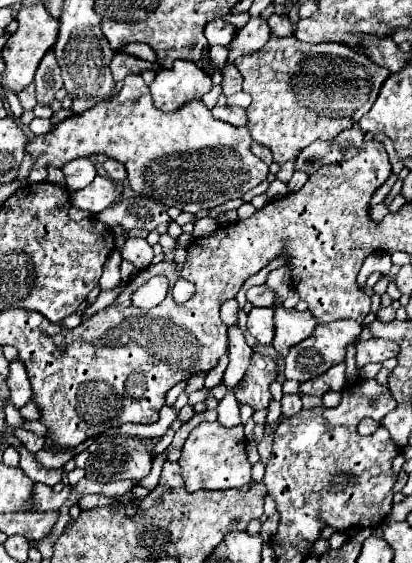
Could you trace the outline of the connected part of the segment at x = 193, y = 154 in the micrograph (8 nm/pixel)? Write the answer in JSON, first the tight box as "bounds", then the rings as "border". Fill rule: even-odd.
{"bounds":[26,73,268,213],"border":[[[138,73],[124,79],[124,87],[110,103],[96,103],[82,115],[72,115],[50,133],[28,141],[26,151],[36,157],[30,183],[46,181],[46,167],[104,153],[120,161],[128,171],[130,187],[138,195],[152,197],[164,207],[198,213],[228,199],[238,199],[266,179],[268,165],[250,151],[248,129],[216,121],[202,101],[188,101],[172,113],[154,107],[148,85]]]}

